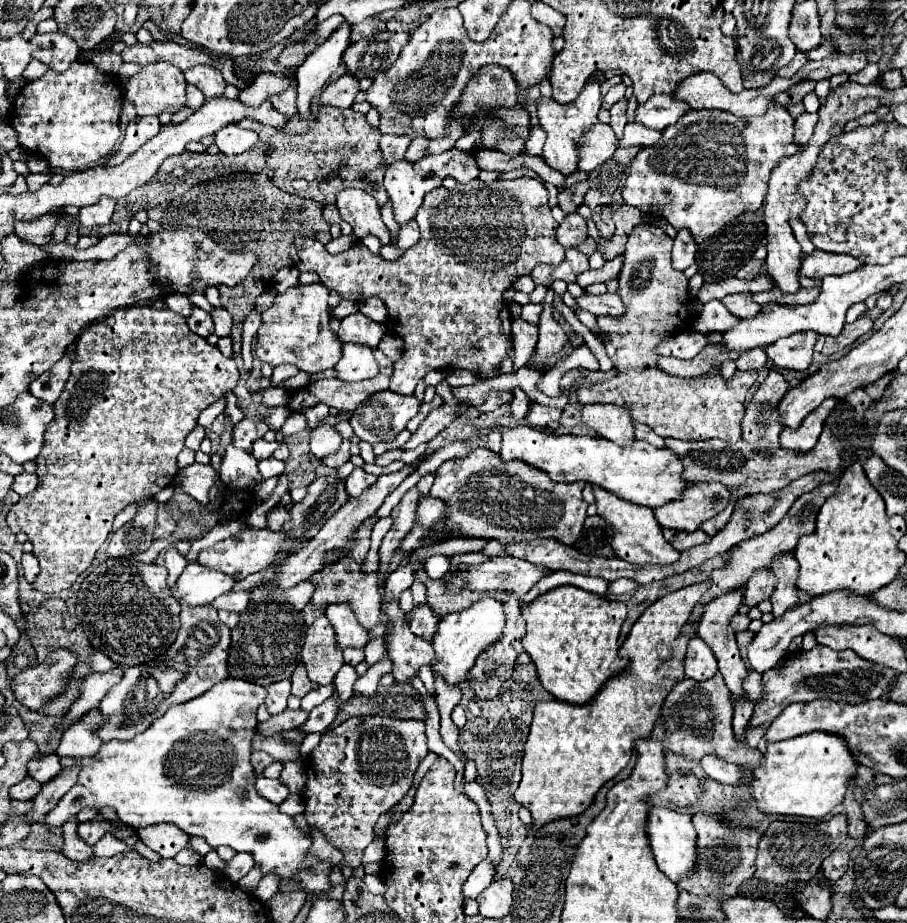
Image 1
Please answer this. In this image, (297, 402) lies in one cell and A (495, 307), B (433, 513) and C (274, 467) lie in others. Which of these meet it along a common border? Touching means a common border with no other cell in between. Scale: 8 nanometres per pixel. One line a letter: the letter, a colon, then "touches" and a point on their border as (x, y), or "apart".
A: touches (391, 375)
B: apart
C: apart

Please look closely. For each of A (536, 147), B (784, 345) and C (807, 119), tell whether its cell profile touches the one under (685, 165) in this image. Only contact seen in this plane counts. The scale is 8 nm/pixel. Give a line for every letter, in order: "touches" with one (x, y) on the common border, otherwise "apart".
A: apart
B: apart
C: touches (793, 134)

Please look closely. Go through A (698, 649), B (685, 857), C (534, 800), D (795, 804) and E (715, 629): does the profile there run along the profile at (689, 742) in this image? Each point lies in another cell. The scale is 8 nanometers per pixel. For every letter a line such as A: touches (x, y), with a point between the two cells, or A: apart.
A: touches (703, 679)
B: apart
C: touches (666, 698)
D: touches (759, 763)
E: touches (726, 683)

